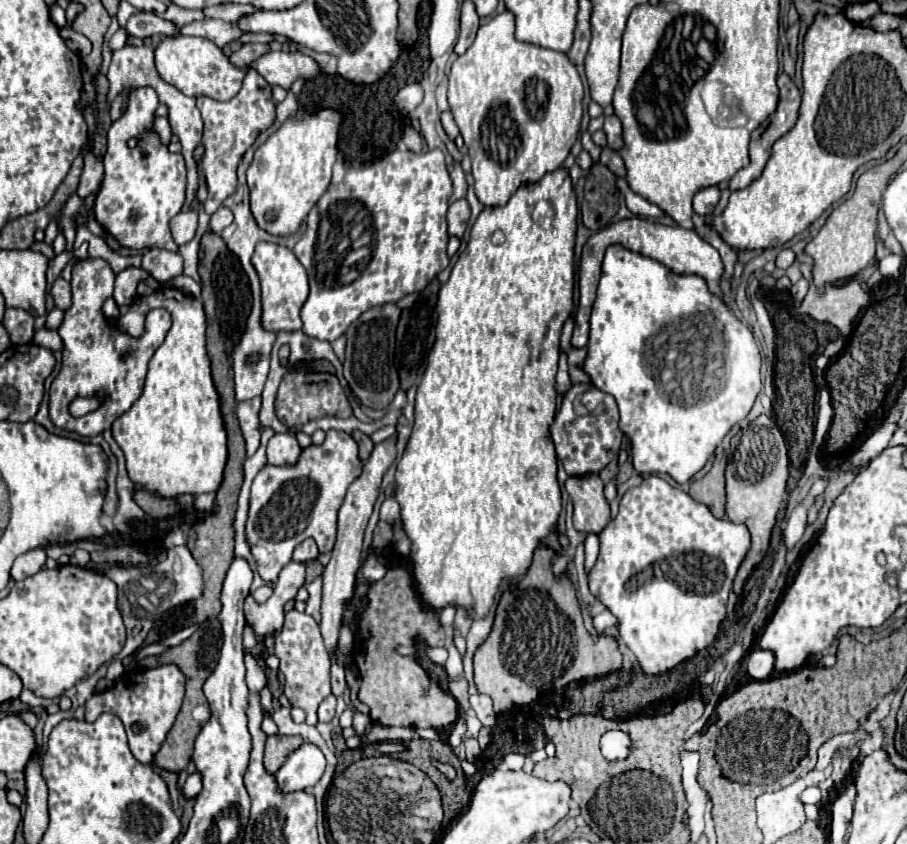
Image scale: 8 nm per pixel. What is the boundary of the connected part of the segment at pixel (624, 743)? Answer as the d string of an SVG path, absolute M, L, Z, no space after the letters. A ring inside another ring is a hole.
M609 731L601 737L601 753L605 759L615 761L631 753L631 739L623 731Z

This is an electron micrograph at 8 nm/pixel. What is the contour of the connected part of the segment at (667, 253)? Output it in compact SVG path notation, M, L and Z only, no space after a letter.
M633 217L633 219L625 219L619 223L613 223L605 229L601 229L599 233L591 235L589 241L585 243L583 255L581 255L581 265L579 265L579 307L577 307L577 315L575 315L575 329L573 329L573 337L571 337L571 345L573 347L585 347L589 341L589 321L590 315L595 301L595 293L597 293L597 281L601 276L601 266L605 249L609 245L623 245L633 253L651 257L659 263L663 263L665 267L669 267L673 273L677 275L699 275L707 281L709 291L717 297L723 297L721 291L721 277L725 273L723 269L723 261L719 257L719 251L715 247L711 247L707 241L703 241L693 229L683 229L679 225L675 227L667 227L661 223L653 223L647 221L643 217Z

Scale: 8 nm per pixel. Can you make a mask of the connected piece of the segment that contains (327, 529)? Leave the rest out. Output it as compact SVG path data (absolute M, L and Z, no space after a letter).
M341 431L327 433L323 445L303 449L295 465L265 465L253 485L249 499L249 517L245 539L257 563L257 571L265 583L275 583L283 565L291 561L293 549L307 537L317 541L319 553L327 553L337 537L337 511L343 505L347 487L361 475L357 443Z

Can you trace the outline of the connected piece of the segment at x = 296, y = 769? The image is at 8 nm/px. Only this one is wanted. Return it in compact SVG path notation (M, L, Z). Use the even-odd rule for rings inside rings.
M301 745L293 751L285 765L275 773L275 781L283 793L311 789L325 771L325 757L315 745Z

